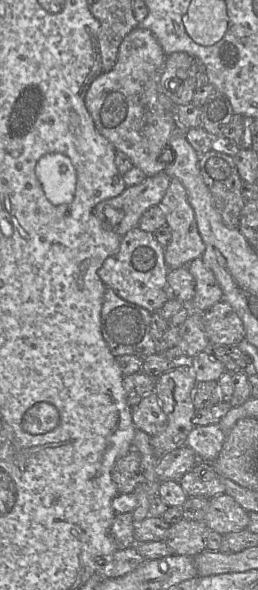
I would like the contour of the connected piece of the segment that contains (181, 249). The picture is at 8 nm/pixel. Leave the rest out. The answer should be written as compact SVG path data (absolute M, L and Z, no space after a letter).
M171 178L168 189L161 201L166 214L166 224L170 227L172 236L165 247L165 262L168 268L176 269L188 264L205 252L205 243L201 237L194 210L188 200L186 189L177 178Z

